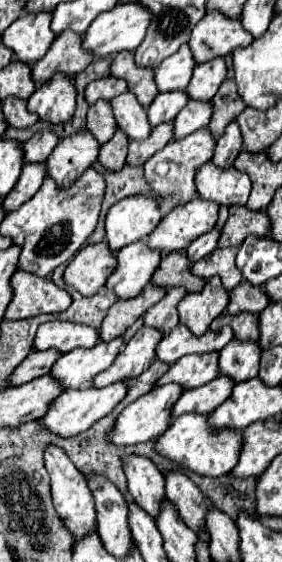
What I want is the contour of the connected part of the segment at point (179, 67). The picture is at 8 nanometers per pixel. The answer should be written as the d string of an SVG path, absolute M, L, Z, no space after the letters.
M185 44L175 54L171 54L169 58L165 58L163 64L159 64L155 68L155 84L157 84L157 90L159 92L185 90L187 84L189 84L189 80L191 80L193 68L195 68L195 62L191 58L191 50Z

